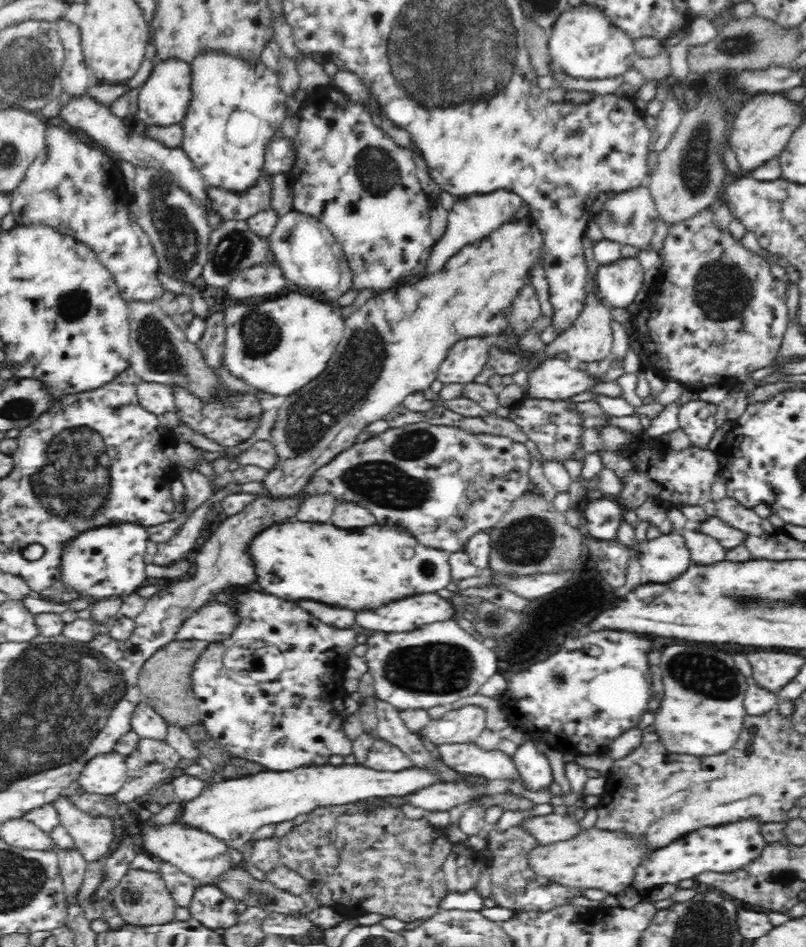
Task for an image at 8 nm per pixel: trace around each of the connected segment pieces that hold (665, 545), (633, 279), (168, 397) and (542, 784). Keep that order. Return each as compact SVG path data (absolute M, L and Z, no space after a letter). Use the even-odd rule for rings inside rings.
M679 531L645 541L636 549L640 549L645 578L652 584L670 584L692 565L690 552Z
M634 257L599 264L595 276L601 299L611 308L628 308L643 285L643 268Z
M146 382L138 386L138 398L142 407L154 414L166 414L166 412L178 412L180 407L176 403L177 395L173 387L159 382Z
M532 738L516 745L512 757L520 775L524 777L524 783L528 790L538 791L548 788L553 782L550 760L538 748L536 741L532 741Z

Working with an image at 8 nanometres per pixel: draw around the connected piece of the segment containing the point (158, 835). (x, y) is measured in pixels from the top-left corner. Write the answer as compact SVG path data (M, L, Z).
M168 824L158 830L145 830L141 827L140 836L146 850L159 856L161 860L172 863L194 880L200 880L204 886L217 886L224 882L228 872L237 868L232 860L230 847L223 840L216 839L215 836L207 835L205 832Z

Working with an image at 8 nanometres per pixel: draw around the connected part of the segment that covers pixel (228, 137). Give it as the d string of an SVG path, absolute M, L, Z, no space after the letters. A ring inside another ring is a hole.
M204 45L198 49L194 58L187 63L190 67L190 98L186 106L186 112L183 113L179 126L182 127L182 138L180 147L188 155L188 158L196 165L196 168L207 178L212 187L226 188L227 190L248 190L263 171L263 158L266 147L270 139L278 129L283 129L287 119L287 113L290 113L289 107L286 106L288 94L282 90L280 78L273 68L268 67L259 56L246 57L245 54L233 53L230 49L214 48Z

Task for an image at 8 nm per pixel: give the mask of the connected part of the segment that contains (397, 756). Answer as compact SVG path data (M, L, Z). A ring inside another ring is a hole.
M379 739L372 744L372 748L370 748L361 764L377 771L398 772L411 767L414 762L397 746Z

